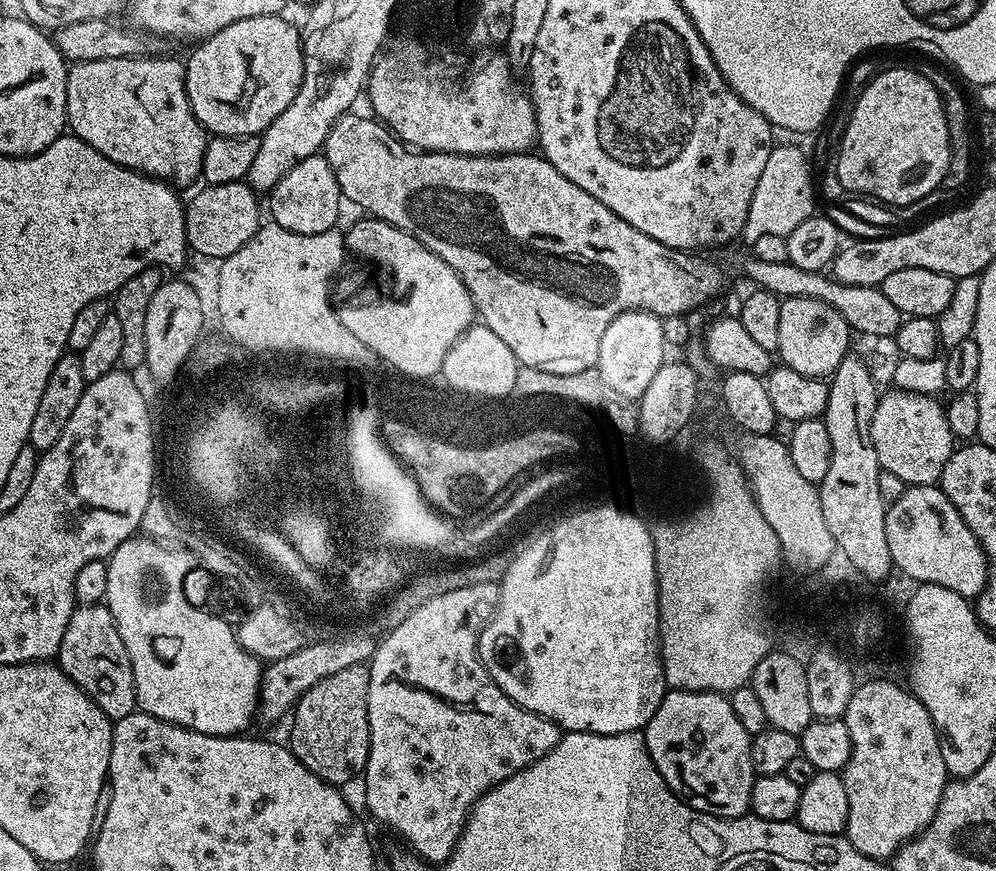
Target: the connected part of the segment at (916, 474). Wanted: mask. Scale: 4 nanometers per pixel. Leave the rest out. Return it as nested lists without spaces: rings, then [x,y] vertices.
[[[891,391],[877,399],[874,422],[870,426],[870,438],[874,438],[880,467],[902,478],[906,486],[936,484],[954,451],[954,437],[945,405],[939,404],[936,396]]]

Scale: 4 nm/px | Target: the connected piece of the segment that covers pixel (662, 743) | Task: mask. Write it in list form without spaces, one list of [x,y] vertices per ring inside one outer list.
[[[690,690],[665,691],[654,718],[643,728],[646,750],[666,786],[694,810],[733,820],[749,815],[752,806],[752,787],[757,774],[752,761],[752,737],[742,730],[734,714],[731,699],[723,692],[691,692]]]

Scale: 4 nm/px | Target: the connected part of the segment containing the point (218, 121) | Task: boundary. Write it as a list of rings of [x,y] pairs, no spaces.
[[[280,14],[259,16],[258,18],[242,18],[242,22],[230,22],[230,26],[218,30],[218,34],[207,36],[205,40],[199,41],[193,47],[196,49],[193,50],[192,57],[186,60],[184,85],[192,112],[198,118],[198,122],[205,132],[212,136],[260,136],[270,126],[270,122],[274,122],[274,118],[278,118],[278,114],[282,114],[282,110],[286,110],[286,106],[290,106],[290,102],[294,102],[294,94],[298,94],[298,86],[304,77],[304,46],[301,29],[297,25],[295,28],[290,21],[283,20],[284,18]]]

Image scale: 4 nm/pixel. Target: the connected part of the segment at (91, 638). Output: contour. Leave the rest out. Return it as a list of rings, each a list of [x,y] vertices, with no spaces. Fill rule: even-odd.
[[[107,603],[73,607],[70,622],[66,622],[66,634],[62,634],[58,666],[106,713],[109,720],[115,722],[137,711],[130,654],[126,654],[122,634],[118,634],[118,626]]]

